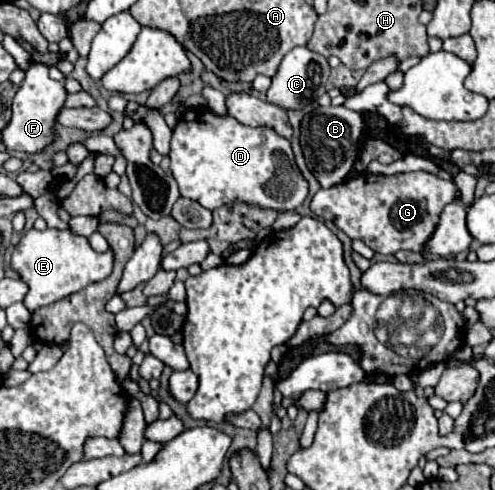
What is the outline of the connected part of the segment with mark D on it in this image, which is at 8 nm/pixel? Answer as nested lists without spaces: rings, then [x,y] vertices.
[[[206,107],[188,109],[178,121],[172,135],[170,169],[172,177],[178,183],[180,195],[198,201],[206,209],[218,209],[230,201],[244,201],[262,209],[290,211],[300,207],[308,197],[308,183],[296,165],[288,139],[276,135],[266,127],[244,127],[232,117],[218,117]]]

